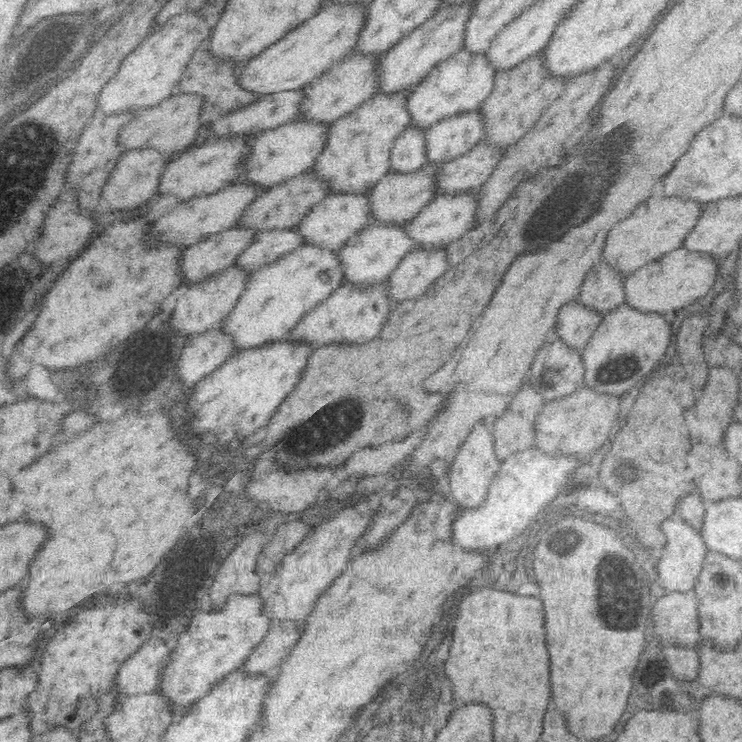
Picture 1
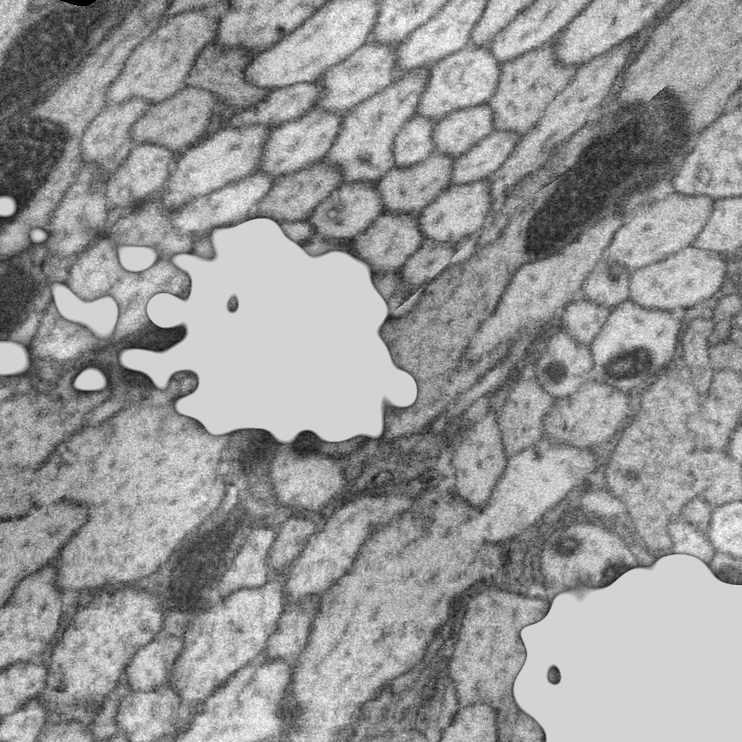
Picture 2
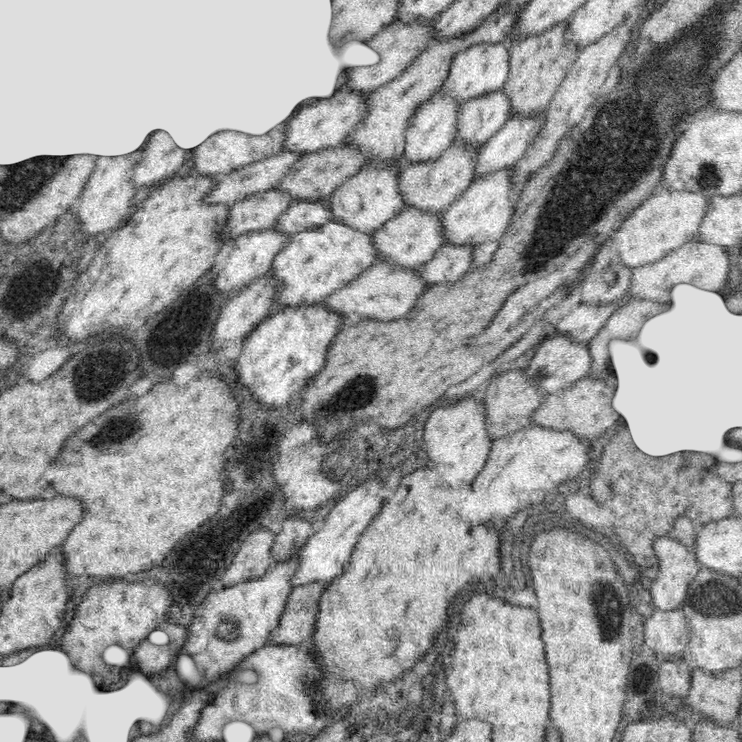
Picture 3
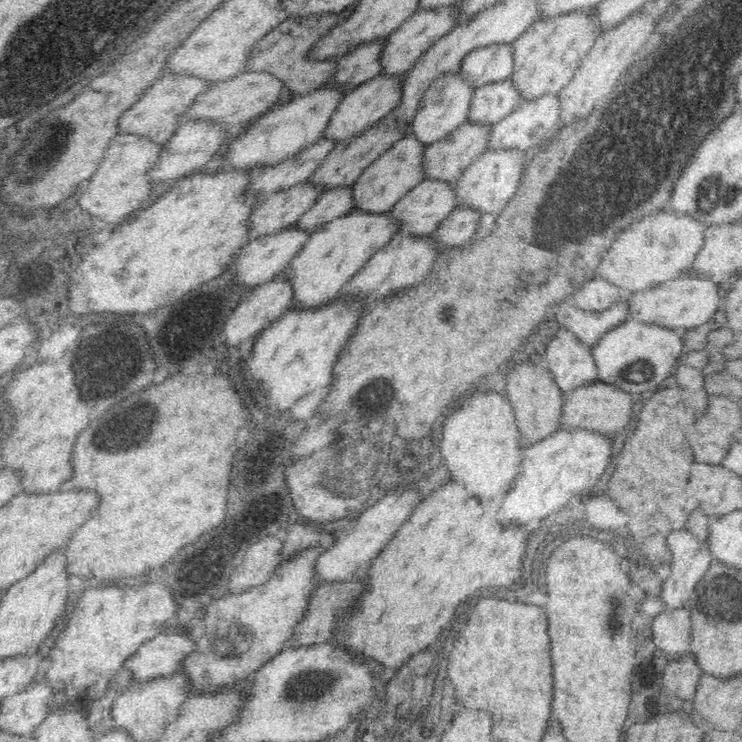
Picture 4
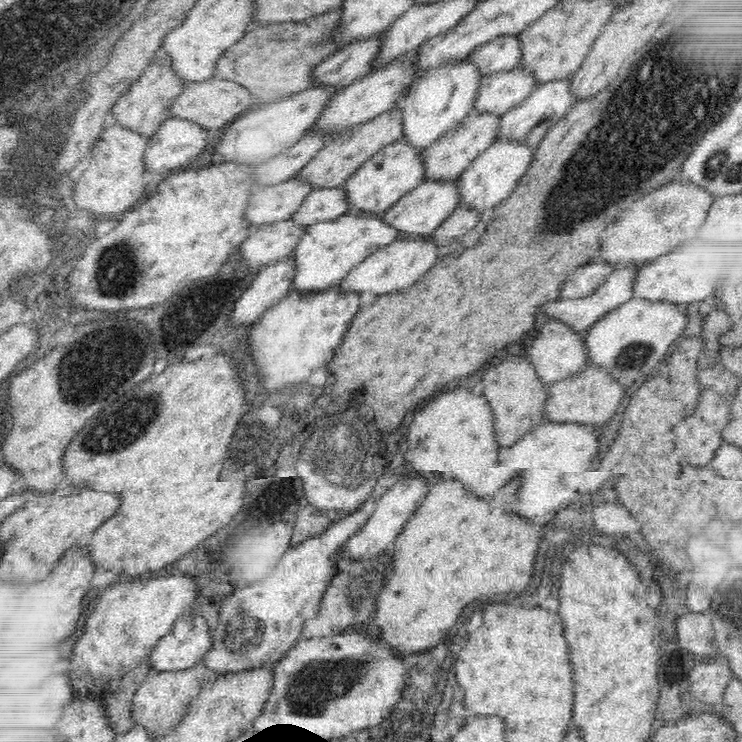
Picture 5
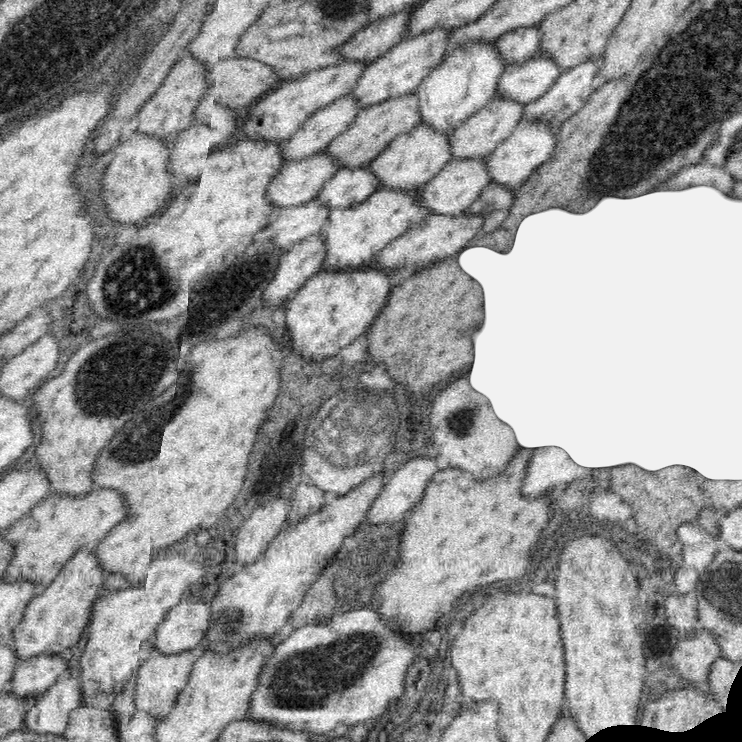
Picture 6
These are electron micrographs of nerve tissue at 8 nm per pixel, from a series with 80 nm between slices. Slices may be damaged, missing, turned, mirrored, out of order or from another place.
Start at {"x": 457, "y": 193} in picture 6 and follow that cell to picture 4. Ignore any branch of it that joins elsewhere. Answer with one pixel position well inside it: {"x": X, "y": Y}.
{"x": 419, "y": 212}

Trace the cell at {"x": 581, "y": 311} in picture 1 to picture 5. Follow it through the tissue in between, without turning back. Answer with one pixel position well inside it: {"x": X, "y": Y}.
{"x": 579, "y": 314}

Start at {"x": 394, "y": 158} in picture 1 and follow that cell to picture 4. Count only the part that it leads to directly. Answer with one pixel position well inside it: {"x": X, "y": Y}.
{"x": 443, "y": 109}

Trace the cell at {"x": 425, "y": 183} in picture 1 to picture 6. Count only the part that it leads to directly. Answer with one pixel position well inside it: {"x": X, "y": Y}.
{"x": 474, "y": 139}

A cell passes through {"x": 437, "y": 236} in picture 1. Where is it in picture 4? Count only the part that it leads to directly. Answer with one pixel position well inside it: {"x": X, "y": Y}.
{"x": 484, "y": 188}

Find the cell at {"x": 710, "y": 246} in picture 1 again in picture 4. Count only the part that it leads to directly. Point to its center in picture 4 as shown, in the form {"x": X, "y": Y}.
{"x": 727, "y": 248}

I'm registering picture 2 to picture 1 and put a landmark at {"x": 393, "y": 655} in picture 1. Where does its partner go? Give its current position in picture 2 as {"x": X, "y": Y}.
{"x": 394, "y": 655}

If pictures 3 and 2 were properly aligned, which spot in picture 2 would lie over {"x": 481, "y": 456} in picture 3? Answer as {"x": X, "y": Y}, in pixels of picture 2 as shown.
{"x": 504, "y": 469}

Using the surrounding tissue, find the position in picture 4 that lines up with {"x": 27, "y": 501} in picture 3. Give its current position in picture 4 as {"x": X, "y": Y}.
{"x": 27, "y": 502}

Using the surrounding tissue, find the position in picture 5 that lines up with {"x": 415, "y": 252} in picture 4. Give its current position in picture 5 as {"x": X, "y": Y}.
{"x": 397, "y": 265}

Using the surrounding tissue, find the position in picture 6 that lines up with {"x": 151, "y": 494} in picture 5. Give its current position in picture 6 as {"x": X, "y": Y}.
{"x": 144, "y": 505}

